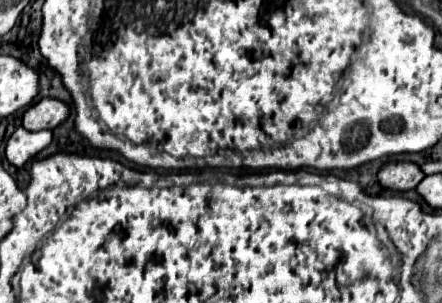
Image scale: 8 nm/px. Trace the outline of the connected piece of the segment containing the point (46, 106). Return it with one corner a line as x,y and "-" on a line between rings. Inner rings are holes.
42,98
24,112
22,126
26,130
44,130
44,128
54,130
64,120
68,120
68,116
70,116
70,106
66,102
54,98

